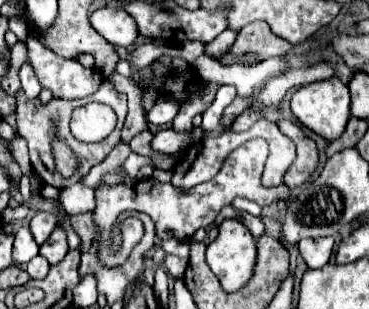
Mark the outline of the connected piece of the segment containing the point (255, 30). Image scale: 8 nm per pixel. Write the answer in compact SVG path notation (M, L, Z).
M251 22L237 32L235 44L219 58L219 62L235 64L247 56L255 60L267 60L271 56L289 54L291 50L293 50L293 44L275 36L265 22Z

